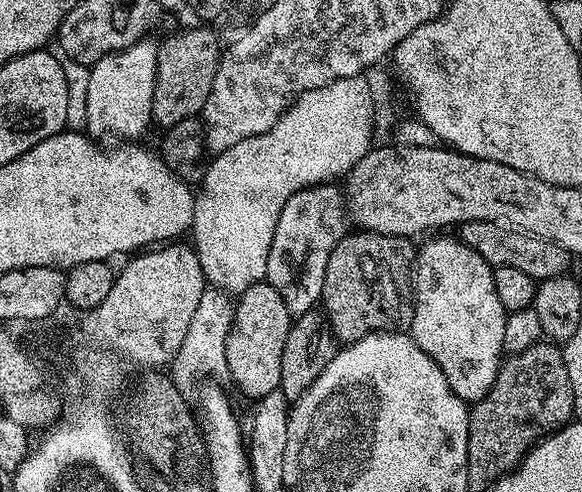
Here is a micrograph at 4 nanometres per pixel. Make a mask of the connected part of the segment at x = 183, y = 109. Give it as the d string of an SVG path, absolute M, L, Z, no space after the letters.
M212 27L200 28L204 29L184 29L159 42L156 94L152 100L152 119L157 126L167 127L203 114L210 87L214 87L222 44Z

